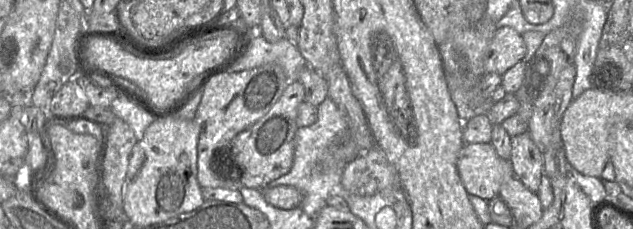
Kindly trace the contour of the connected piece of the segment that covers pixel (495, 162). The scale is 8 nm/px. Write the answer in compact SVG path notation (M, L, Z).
M491 143L464 144L458 155L457 170L467 193L487 201L498 196L503 181L514 175L510 161L498 156Z

